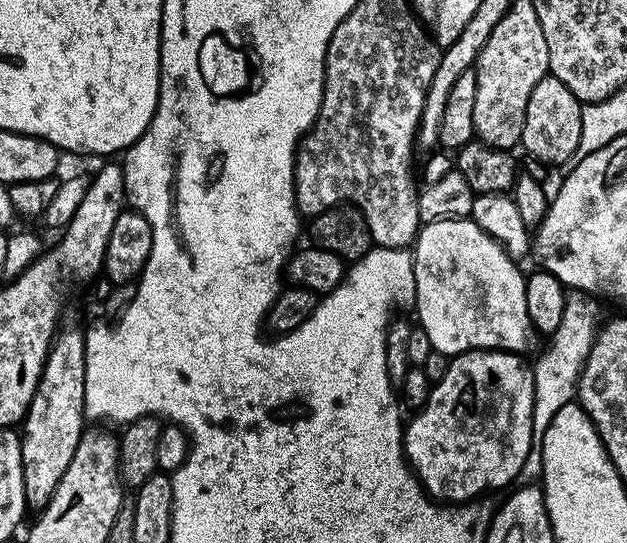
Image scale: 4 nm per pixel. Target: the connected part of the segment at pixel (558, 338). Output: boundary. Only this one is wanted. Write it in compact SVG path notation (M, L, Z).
M569 290L564 297L562 309L562 325L550 337L552 343L548 351L544 351L537 357L536 363L531 364L534 377L534 413L532 414L532 440L530 441L530 453L522 465L520 475L525 480L536 481L543 476L542 469L542 437L546 437L546 428L550 421L554 421L554 413L562 409L562 405L573 402L578 395L580 374L584 368L586 357L592 348L592 342L596 339L598 322L596 314L599 313L601 304L593 296L584 291Z

